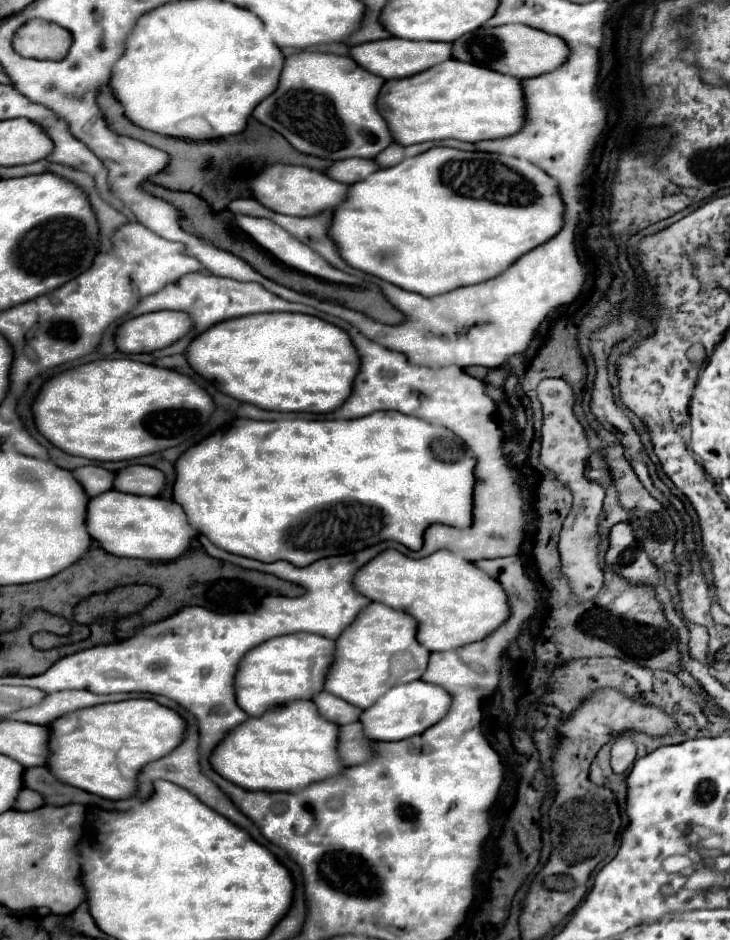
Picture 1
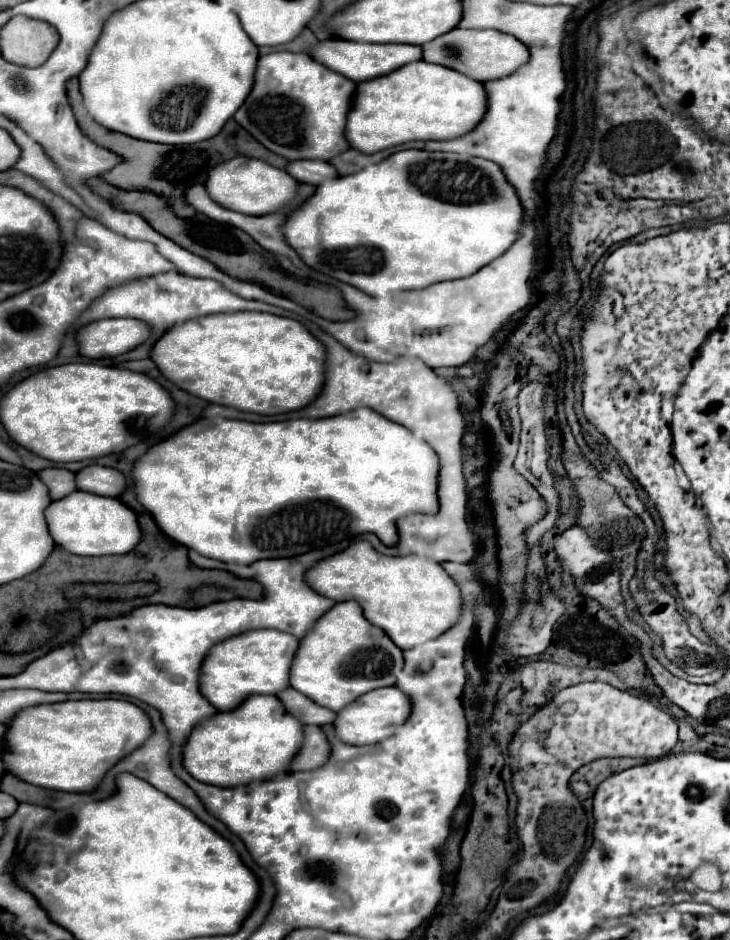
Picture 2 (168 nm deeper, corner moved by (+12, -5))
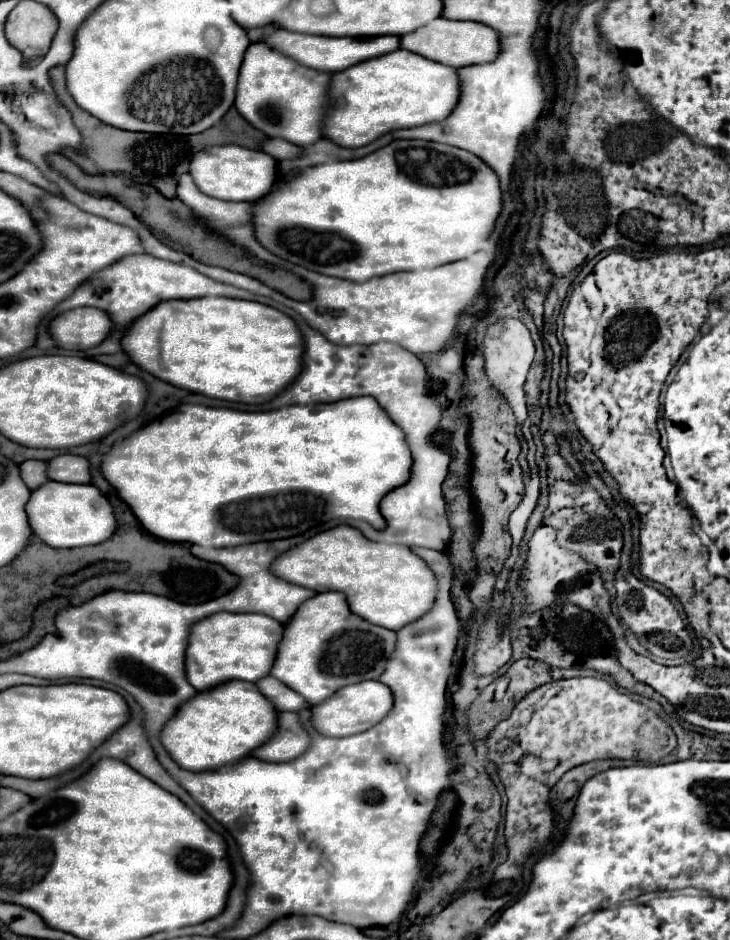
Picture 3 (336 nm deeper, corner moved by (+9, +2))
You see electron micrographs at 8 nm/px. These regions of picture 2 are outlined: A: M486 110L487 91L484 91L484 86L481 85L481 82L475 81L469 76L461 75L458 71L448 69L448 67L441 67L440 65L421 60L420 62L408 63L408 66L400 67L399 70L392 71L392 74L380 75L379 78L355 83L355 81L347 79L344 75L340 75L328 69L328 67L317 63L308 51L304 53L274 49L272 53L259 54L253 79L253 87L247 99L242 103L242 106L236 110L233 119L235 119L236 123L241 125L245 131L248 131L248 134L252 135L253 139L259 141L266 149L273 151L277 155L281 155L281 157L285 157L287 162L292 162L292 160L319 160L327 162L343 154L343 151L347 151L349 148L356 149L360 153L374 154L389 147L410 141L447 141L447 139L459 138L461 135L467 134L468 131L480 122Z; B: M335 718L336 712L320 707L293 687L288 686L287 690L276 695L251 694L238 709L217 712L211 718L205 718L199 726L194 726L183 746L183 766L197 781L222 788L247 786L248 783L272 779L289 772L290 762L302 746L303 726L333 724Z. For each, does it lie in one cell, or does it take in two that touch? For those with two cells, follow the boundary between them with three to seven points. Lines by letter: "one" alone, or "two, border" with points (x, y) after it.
A: two, border (356, 83), (344, 126), (344, 135), (351, 147)
B: two, border (275, 695), (285, 709), (303, 725)

